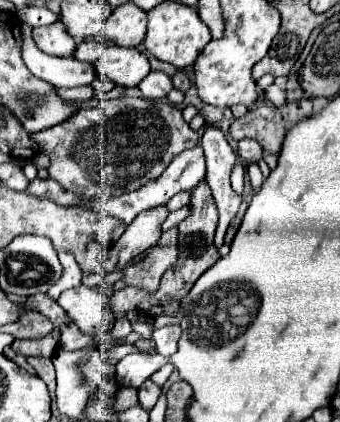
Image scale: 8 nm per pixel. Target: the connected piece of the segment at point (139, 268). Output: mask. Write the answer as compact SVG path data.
M171 228L165 232L161 244L149 248L147 252L139 254L135 260L131 260L125 268L125 282L127 286L137 286L145 290L157 290L159 280L167 268L171 268L177 262L177 228Z

